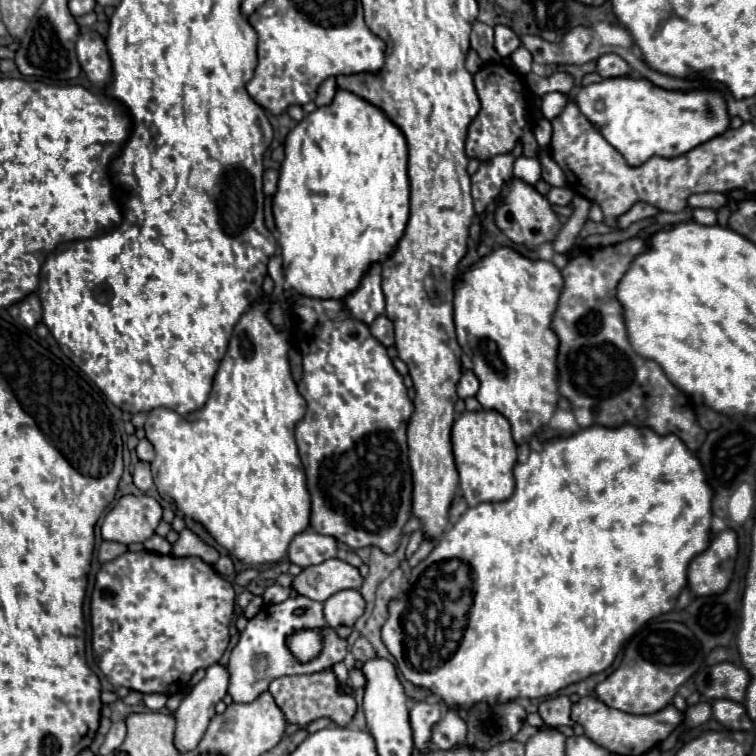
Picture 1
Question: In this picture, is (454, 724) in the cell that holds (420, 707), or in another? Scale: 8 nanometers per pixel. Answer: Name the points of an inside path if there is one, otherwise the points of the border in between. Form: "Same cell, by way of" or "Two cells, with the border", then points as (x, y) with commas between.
Two cells, with the border (434, 749), (433, 742), (431, 742), (431, 736), (434, 734), (435, 726), (438, 725), (439, 720), (441, 720), (442, 713), (445, 711), (445, 708)

